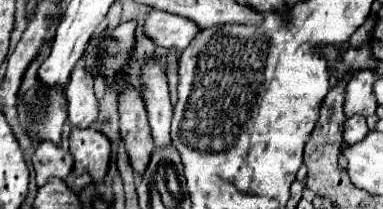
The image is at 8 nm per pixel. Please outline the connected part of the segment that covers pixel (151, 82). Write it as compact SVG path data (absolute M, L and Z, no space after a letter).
M148 61L142 67L142 87L144 87L144 103L148 111L154 145L156 147L168 145L172 105L170 105L170 95L168 95L168 81L158 63Z

